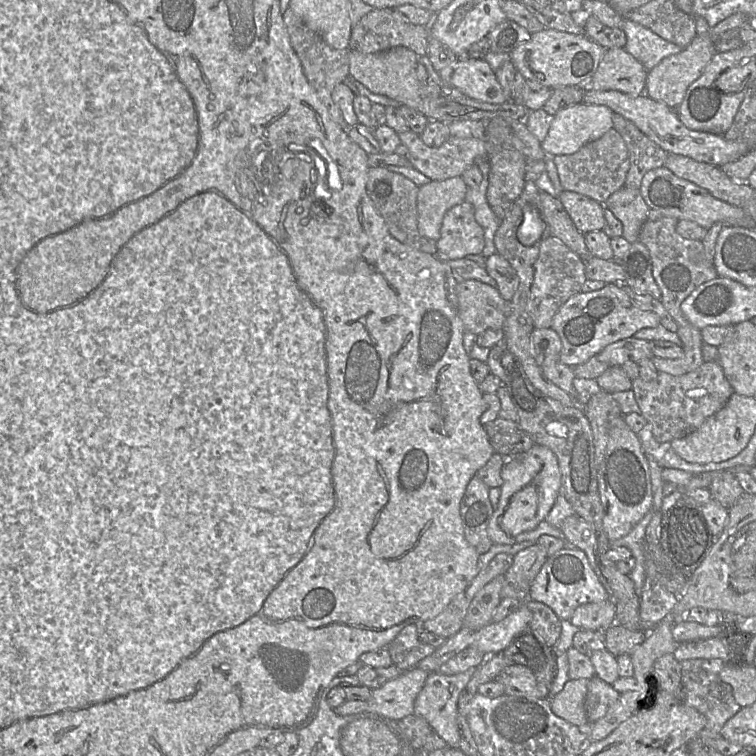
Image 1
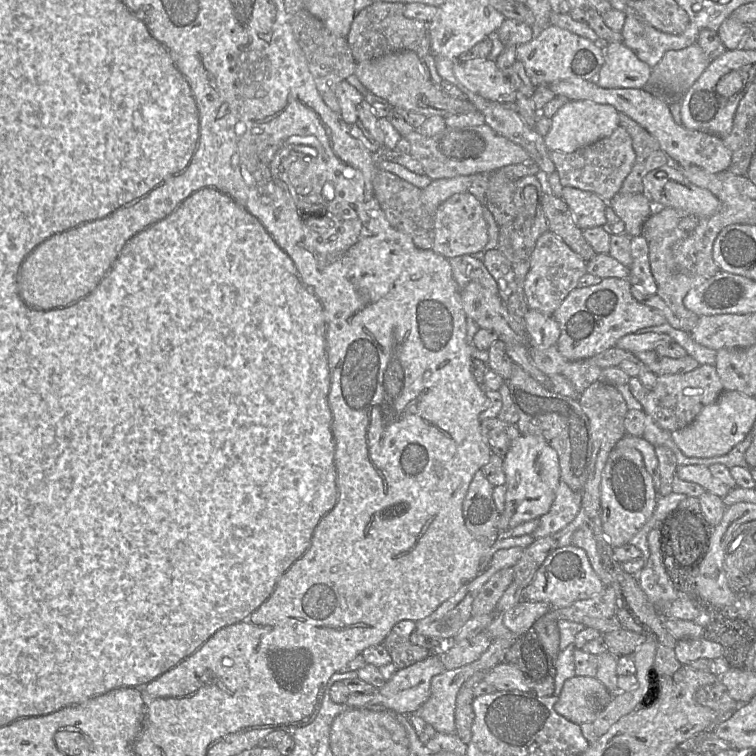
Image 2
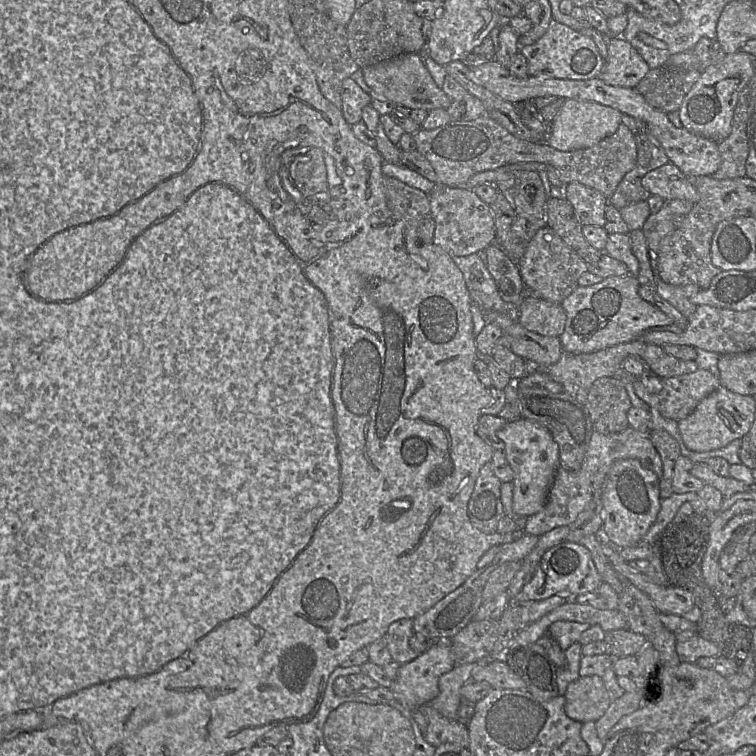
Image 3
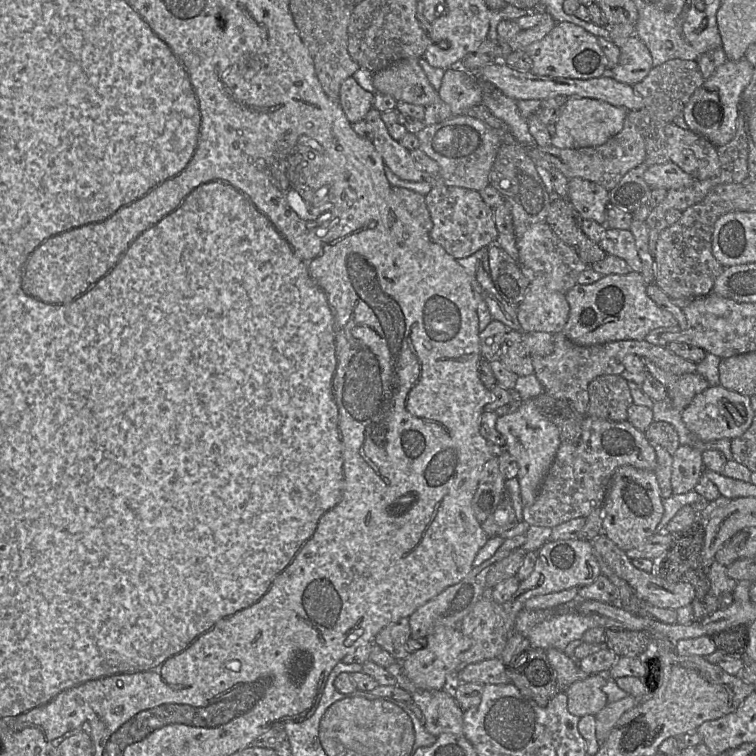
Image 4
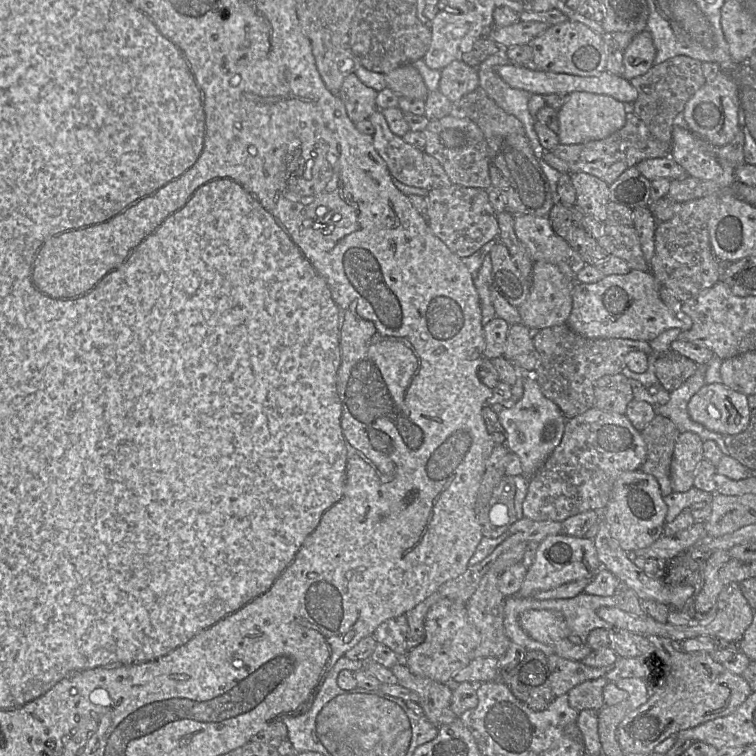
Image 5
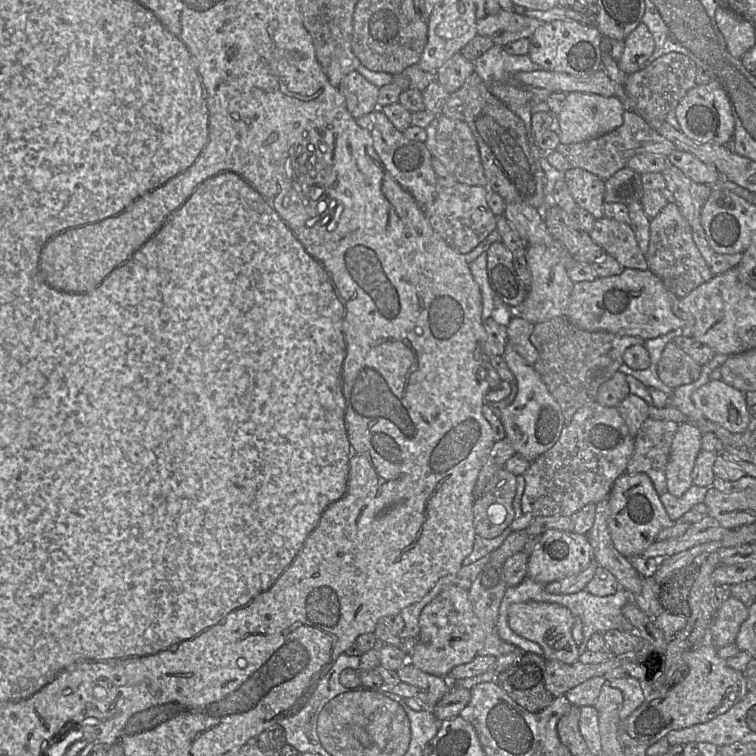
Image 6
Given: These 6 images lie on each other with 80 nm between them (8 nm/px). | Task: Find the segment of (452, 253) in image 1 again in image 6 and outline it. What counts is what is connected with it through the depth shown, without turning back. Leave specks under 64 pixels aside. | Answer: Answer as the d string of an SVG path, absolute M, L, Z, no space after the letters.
M457 182L454 186L439 188L433 203L422 207L431 227L455 251L467 254L482 242L497 227L497 219L487 203L487 189Z

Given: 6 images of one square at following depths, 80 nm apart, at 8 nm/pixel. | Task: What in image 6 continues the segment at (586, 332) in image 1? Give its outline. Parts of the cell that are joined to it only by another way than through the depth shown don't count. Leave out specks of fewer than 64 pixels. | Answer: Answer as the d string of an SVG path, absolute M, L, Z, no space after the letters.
M625 268L619 275L574 283L565 316L586 331L606 331L648 340L680 331L685 326L685 321L674 314L672 304L673 295L649 269Z

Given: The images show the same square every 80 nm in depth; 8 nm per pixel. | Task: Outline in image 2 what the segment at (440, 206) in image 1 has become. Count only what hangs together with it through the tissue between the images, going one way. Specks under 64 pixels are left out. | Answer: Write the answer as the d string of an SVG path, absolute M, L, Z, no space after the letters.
M475 174L432 180L421 191L421 201L424 208L433 216L437 208L449 197L467 192L474 179Z

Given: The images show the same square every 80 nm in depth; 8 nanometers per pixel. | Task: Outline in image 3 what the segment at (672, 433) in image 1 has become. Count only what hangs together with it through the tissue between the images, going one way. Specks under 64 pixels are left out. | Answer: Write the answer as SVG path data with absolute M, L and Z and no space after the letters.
M710 371L695 372L662 379L663 388L657 394L649 393L639 379L633 381L637 396L660 414L674 421L687 418L697 405L721 386L720 378Z

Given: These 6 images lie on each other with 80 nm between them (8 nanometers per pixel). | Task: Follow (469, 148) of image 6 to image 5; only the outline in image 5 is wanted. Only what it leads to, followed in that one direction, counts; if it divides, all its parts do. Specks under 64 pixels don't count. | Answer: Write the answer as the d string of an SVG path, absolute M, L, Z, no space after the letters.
M447 115L430 121L422 133L425 137L423 151L439 161L452 184L484 190L491 186L488 145L477 124L468 118Z

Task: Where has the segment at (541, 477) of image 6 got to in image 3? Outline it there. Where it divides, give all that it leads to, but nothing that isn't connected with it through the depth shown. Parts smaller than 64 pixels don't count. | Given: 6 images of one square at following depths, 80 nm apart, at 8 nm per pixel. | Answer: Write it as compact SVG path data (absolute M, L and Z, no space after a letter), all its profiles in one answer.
M630 426L621 432L611 434L601 434L594 431L581 469L579 471L569 471L563 467L557 469L547 503L542 511L527 517L525 533L541 536L556 527L570 526L592 500L595 492L603 491L613 463L621 459L637 459L644 468L653 471L658 478L662 474L660 455L648 433L638 432Z

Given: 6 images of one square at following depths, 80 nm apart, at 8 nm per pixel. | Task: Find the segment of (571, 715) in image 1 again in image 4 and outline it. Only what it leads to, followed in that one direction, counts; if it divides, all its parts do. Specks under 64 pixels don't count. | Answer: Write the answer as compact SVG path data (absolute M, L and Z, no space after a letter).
M592 674L571 684L566 690L568 711L578 717L597 715L607 704L603 692L608 674Z

